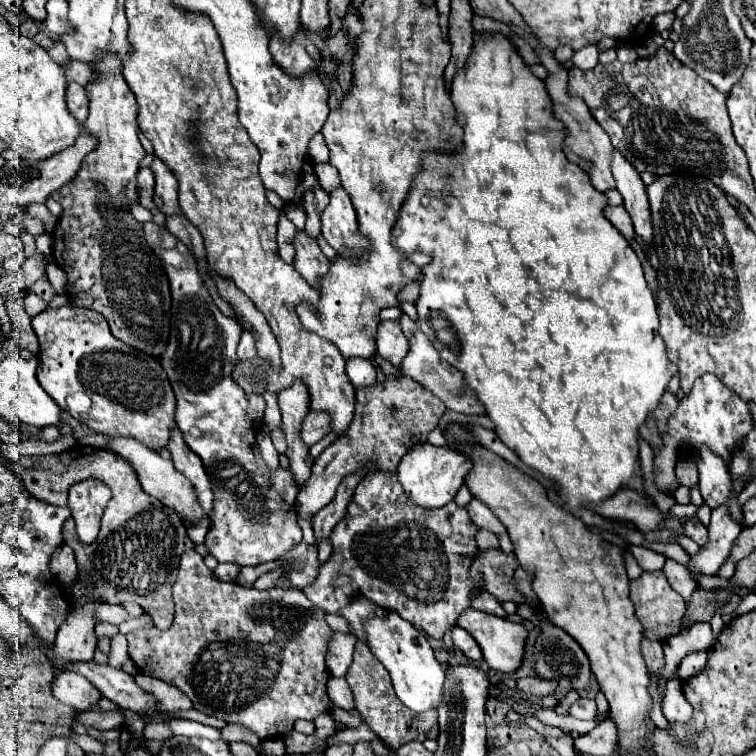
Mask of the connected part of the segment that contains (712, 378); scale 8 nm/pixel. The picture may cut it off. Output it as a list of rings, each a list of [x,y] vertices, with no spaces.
[[[704,374],[700,379],[696,379],[696,385],[692,387],[692,393],[684,395],[680,401],[680,409],[672,415],[670,421],[670,433],[664,435],[664,447],[660,447],[654,453],[654,473],[656,473],[656,485],[662,491],[670,491],[676,487],[676,475],[674,475],[674,465],[678,459],[678,451],[684,447],[698,449],[702,443],[706,443],[716,455],[728,457],[732,455],[732,449],[736,447],[736,441],[744,437],[752,429],[752,417],[748,411],[748,405],[732,393],[728,387],[722,383],[714,374]]]

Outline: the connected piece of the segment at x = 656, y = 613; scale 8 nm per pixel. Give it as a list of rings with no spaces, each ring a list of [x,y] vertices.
[[[664,571],[642,573],[640,579],[630,581],[630,599],[636,607],[636,617],[644,627],[644,637],[652,641],[666,641],[668,637],[678,635],[682,617],[686,613],[684,599],[670,587]]]

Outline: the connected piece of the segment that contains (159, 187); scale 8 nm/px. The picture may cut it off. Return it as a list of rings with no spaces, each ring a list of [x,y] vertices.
[[[154,157],[150,169],[156,179],[154,201],[162,213],[172,213],[172,209],[178,209],[178,179],[174,173],[170,173],[170,167],[158,157]]]

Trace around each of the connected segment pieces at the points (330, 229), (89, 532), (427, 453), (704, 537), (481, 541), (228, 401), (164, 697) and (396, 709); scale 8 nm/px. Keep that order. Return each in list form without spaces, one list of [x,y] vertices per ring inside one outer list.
[[[342,187],[330,191],[330,203],[320,215],[324,239],[346,255],[358,255],[368,249],[368,239],[360,237],[356,225],[356,211],[352,209],[350,197]]]
[[[86,479],[70,489],[68,509],[76,521],[80,541],[92,543],[100,529],[100,519],[110,501],[110,489],[96,479]]]
[[[430,443],[416,445],[412,453],[406,453],[398,465],[398,481],[404,487],[404,493],[414,505],[420,505],[424,509],[438,509],[444,507],[454,499],[458,489],[464,485],[466,473],[472,469],[472,463],[462,455],[448,447],[434,447]]]
[[[692,517],[692,519],[688,519],[688,521],[684,523],[684,533],[686,533],[690,539],[694,539],[700,547],[704,547],[704,545],[708,543],[708,529],[706,529],[696,517]]]
[[[480,529],[480,531],[476,533],[476,543],[478,543],[478,547],[480,547],[480,549],[498,547],[498,537],[496,537],[494,533],[490,533],[490,531],[484,531],[484,529]]]
[[[188,255],[186,265],[164,265],[164,271],[172,291],[172,331],[166,351],[160,355],[160,363],[168,373],[168,379],[176,393],[176,425],[182,431],[186,445],[202,459],[206,473],[212,479],[214,513],[212,529],[206,535],[206,547],[210,555],[214,555],[220,563],[236,563],[244,567],[276,561],[302,541],[302,529],[296,525],[294,511],[298,487],[290,471],[282,467],[266,467],[256,447],[256,427],[264,419],[264,397],[246,395],[236,383],[232,383],[232,365],[236,365],[238,361],[236,347],[242,335],[242,327],[236,319],[222,315],[220,309],[214,305],[208,289],[198,275],[192,255]]]
[[[144,673],[134,675],[134,681],[136,681],[136,685],[140,685],[148,693],[152,693],[156,703],[158,703],[158,707],[164,709],[164,711],[190,709],[192,707],[188,697],[184,697],[184,693],[180,693],[180,689],[176,689],[174,685],[168,685],[168,683],[160,681],[160,679],[154,679],[154,677],[144,675]]]
[[[356,643],[354,649],[354,661],[346,673],[348,677],[348,685],[354,693],[354,703],[356,703],[356,711],[360,713],[362,721],[392,749],[398,749],[400,745],[408,743],[410,739],[438,739],[438,715],[436,713],[412,713],[410,709],[406,709],[390,683],[390,675],[384,669],[384,665],[372,655],[368,645],[360,645]]]

